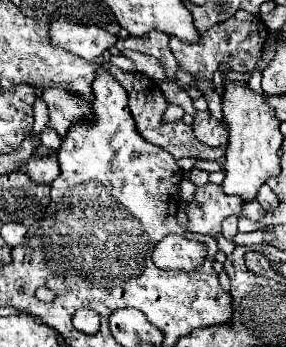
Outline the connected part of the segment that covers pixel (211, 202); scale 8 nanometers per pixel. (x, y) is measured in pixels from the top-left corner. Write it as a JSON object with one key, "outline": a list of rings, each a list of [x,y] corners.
{"outline":[[[204,185],[198,187],[194,201],[186,207],[188,223],[180,225],[184,231],[200,233],[216,237],[220,233],[220,225],[226,217],[238,215],[242,209],[240,197],[228,197],[222,193],[220,185]]]}

